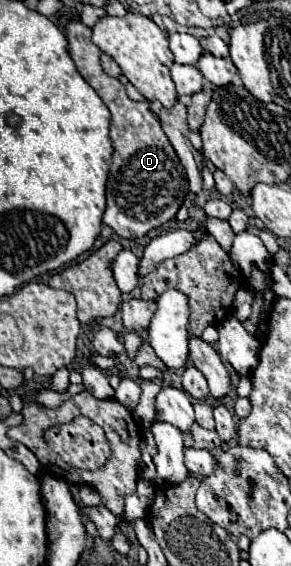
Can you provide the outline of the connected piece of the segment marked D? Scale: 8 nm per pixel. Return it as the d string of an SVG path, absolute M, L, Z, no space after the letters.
M69 21L65 25L67 31L67 51L71 55L71 59L75 61L77 71L81 73L81 77L97 91L97 95L103 99L103 103L107 105L107 109L111 111L111 141L113 141L113 163L109 169L109 181L107 181L107 209L103 215L103 223L109 225L119 237L123 239L141 239L145 237L151 229L165 225L169 219L175 217L175 213L179 211L181 203L185 201L187 193L189 193L189 183L187 183L187 175L185 169L179 161L179 157L175 155L167 135L161 129L159 119L149 111L149 103L147 101L131 101L125 93L125 87L119 79L113 79L109 75L103 73L101 65L99 65L99 55L101 49L97 45L93 45L91 41L91 29L87 25L83 25L81 21Z

